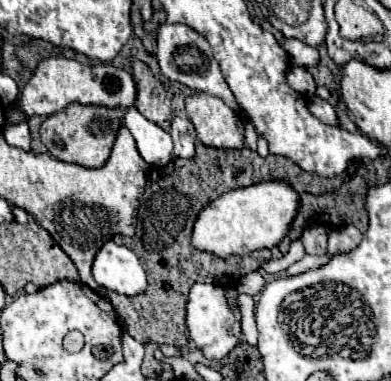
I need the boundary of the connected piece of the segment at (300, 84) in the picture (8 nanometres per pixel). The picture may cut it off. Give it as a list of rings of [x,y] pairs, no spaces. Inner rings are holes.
[[[293,65],[293,67],[287,71],[287,79],[289,79],[289,85],[291,85],[293,89],[297,89],[299,93],[303,93],[305,97],[311,97],[313,91],[315,91],[315,87],[317,87],[313,75],[311,75],[307,69],[297,67],[297,65]]]

